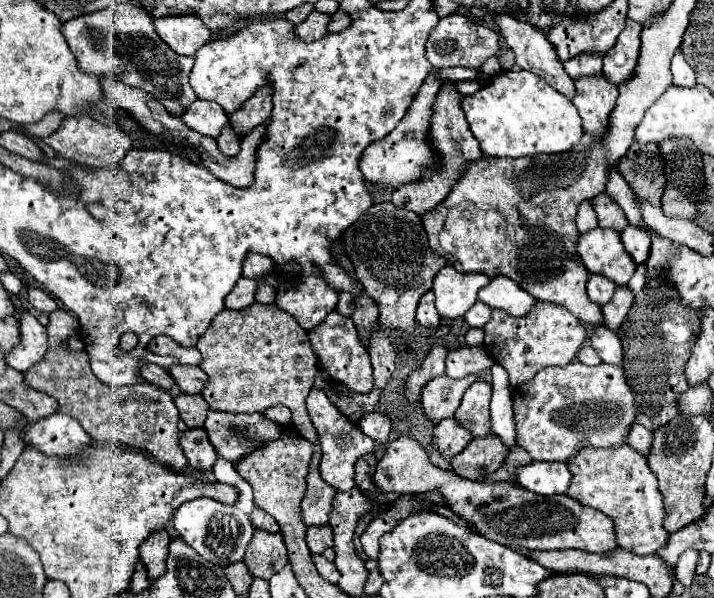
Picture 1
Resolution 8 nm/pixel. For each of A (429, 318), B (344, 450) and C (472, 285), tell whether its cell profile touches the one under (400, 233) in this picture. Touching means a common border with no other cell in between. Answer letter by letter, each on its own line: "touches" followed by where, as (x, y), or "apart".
A: touches (417, 305)
B: touches (338, 407)
C: touches (436, 275)

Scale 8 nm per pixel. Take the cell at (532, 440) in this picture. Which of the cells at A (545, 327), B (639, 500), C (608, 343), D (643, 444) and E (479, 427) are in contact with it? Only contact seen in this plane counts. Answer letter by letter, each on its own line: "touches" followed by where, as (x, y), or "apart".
A: touches (540, 370)
B: touches (596, 447)
C: touches (611, 364)
D: touches (628, 431)
E: apart

